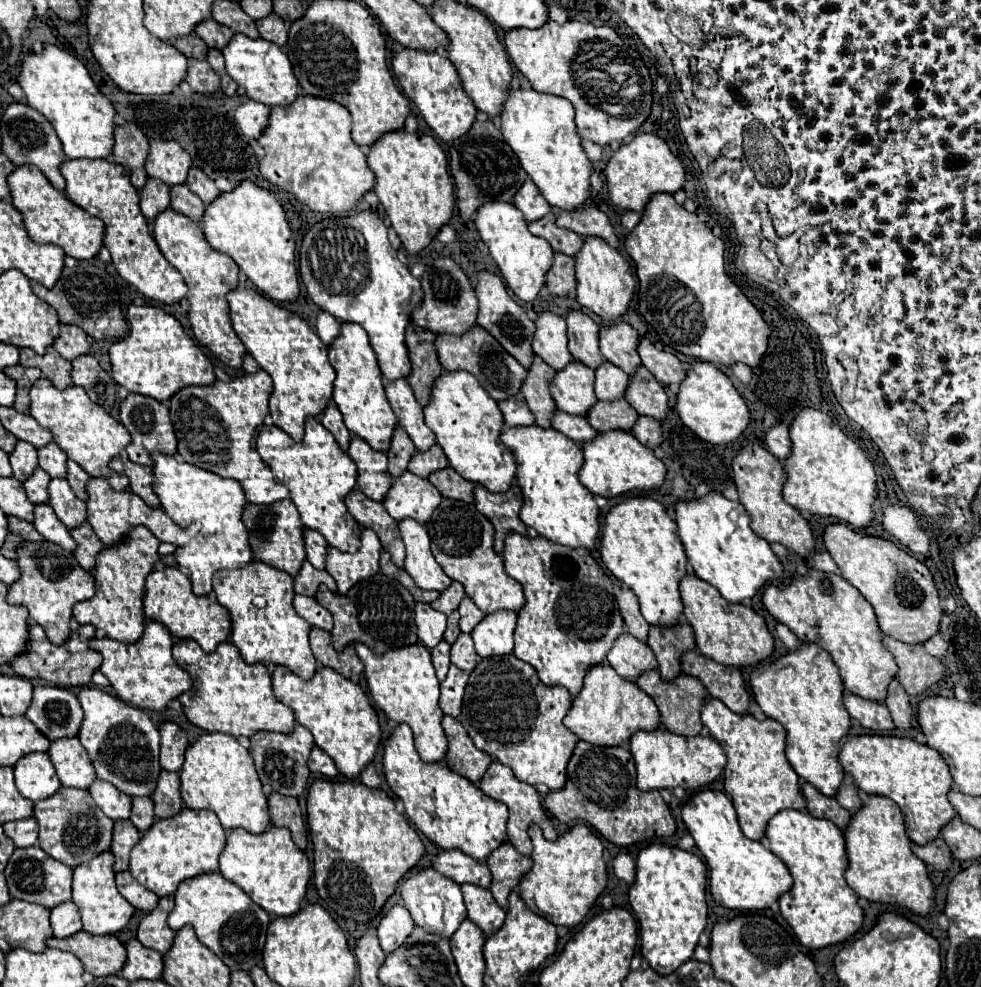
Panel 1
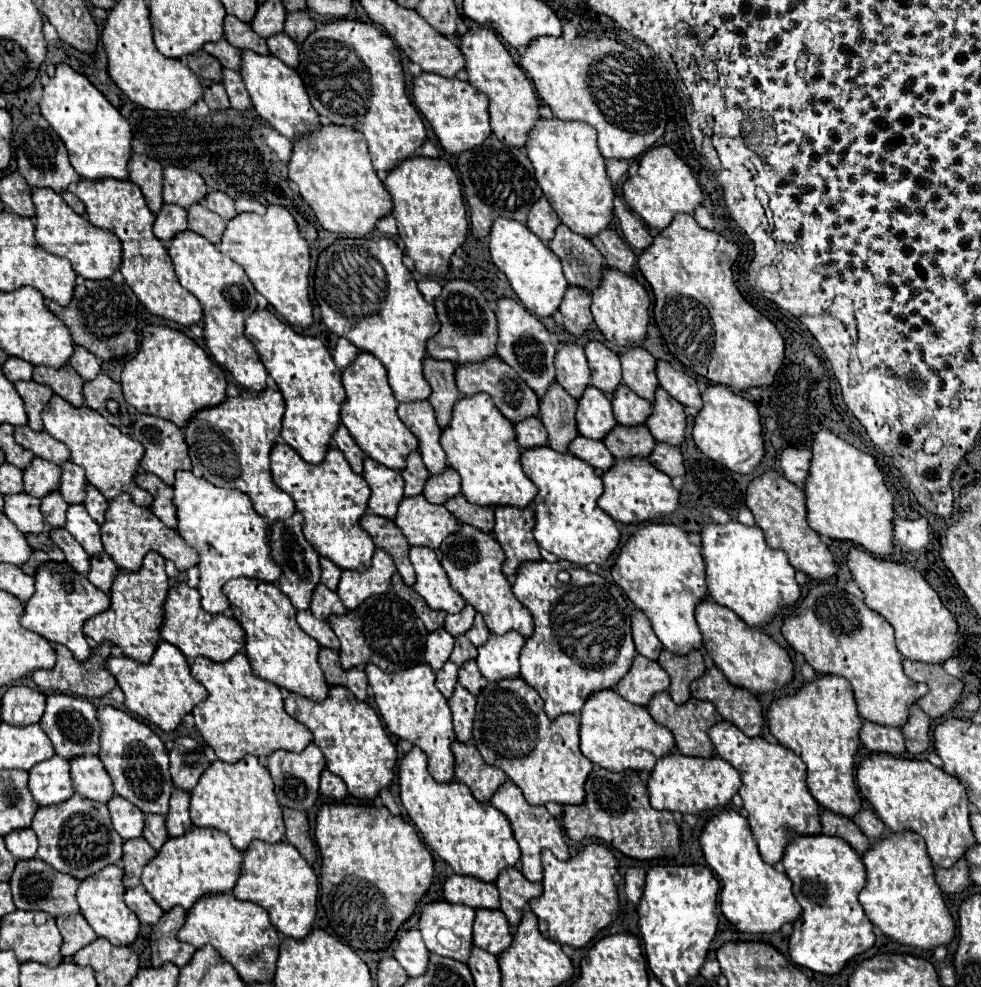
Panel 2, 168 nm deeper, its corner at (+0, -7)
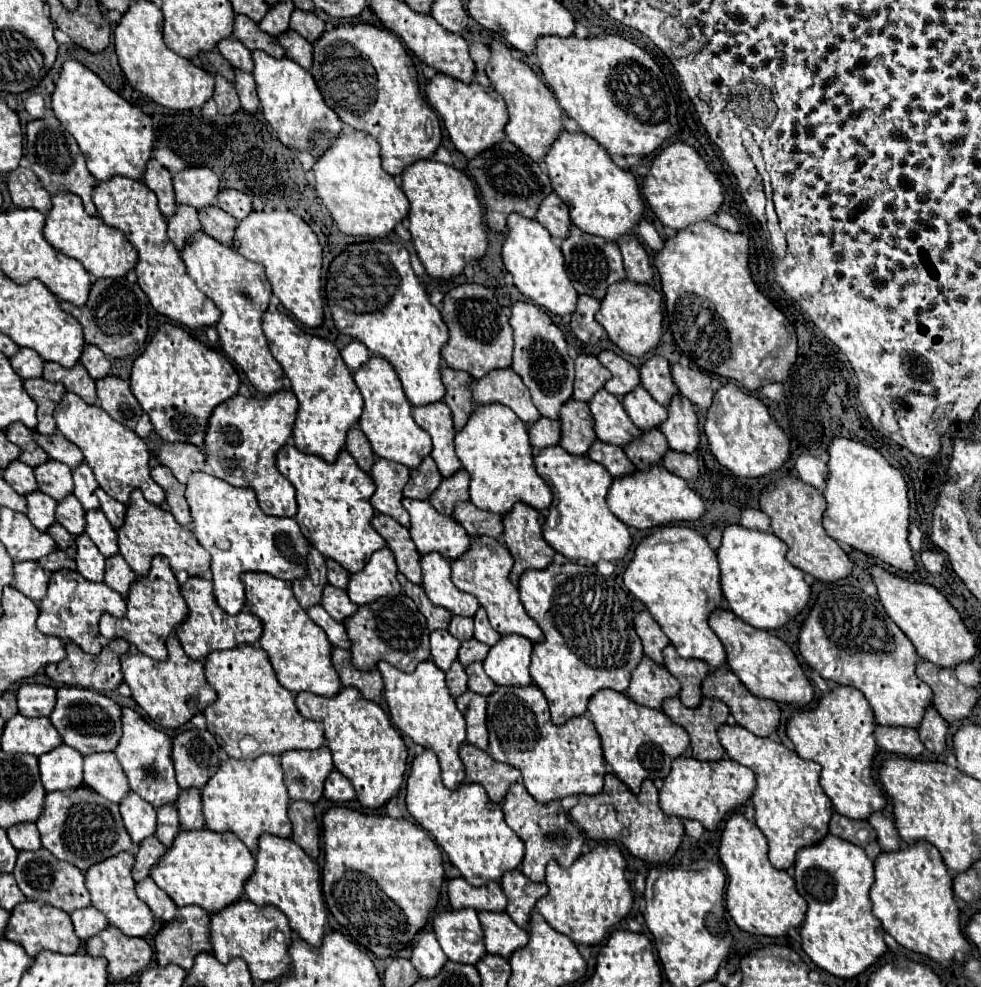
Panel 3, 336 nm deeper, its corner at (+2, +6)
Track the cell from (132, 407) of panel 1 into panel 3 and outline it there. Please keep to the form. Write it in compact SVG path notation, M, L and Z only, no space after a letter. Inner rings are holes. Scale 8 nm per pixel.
M161 441L155 451L153 457L169 467L173 471L173 475L177 477L179 483L187 483L187 477L191 471L201 471L203 463L205 463L205 455L201 453L199 447L191 445L191 443L165 443Z

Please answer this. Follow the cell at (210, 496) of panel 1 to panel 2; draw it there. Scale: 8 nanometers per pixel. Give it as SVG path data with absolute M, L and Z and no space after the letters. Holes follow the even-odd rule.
M179 470L175 474L173 484L173 504L177 506L177 532L181 538L193 546L199 554L199 592L201 592L201 606L209 614L221 614L231 604L223 594L223 584L231 578L257 578L263 582L279 582L283 574L281 568L271 560L271 544L267 544L267 528L271 530L271 522L261 518L249 500L239 490L225 490L209 484L203 478L197 478L193 472Z

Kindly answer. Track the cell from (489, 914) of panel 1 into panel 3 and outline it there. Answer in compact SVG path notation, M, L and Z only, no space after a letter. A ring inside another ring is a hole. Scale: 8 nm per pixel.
M479 911L485 947L489 953L509 957L515 949L525 947L527 931L517 927L505 911Z

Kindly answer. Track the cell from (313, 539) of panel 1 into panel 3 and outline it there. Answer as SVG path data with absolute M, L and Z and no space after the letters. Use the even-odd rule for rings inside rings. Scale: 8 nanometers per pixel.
M327 559L325 565L327 565L327 581L331 585L335 585L335 587L345 589L347 587L347 575L349 573L337 561L333 561L333 559Z

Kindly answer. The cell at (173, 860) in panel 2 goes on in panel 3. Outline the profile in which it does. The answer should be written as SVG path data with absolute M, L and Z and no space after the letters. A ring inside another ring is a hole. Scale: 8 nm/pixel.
M211 829L179 831L167 853L151 869L151 879L161 887L177 907L199 905L213 913L243 897L245 879L253 873L255 859L251 851L233 835Z

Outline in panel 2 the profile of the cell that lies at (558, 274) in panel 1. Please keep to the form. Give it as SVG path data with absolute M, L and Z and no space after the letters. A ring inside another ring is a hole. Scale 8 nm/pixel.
M569 286L561 304L561 314L565 320L565 330L573 338L583 336L593 326L593 316L589 308L591 308L591 296L579 288Z

